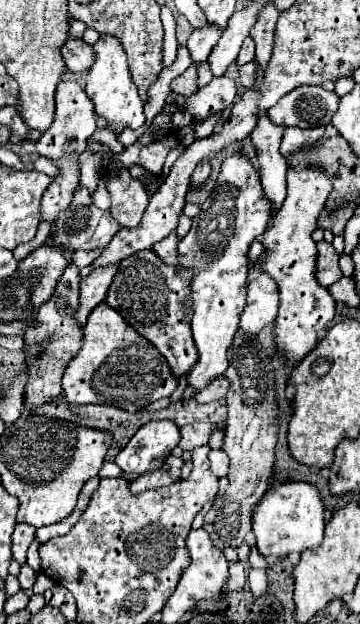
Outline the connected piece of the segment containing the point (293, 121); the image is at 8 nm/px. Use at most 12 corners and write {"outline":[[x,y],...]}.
{"outline":[[296,87],[268,117],[282,127],[328,125],[340,97],[318,87]]}

